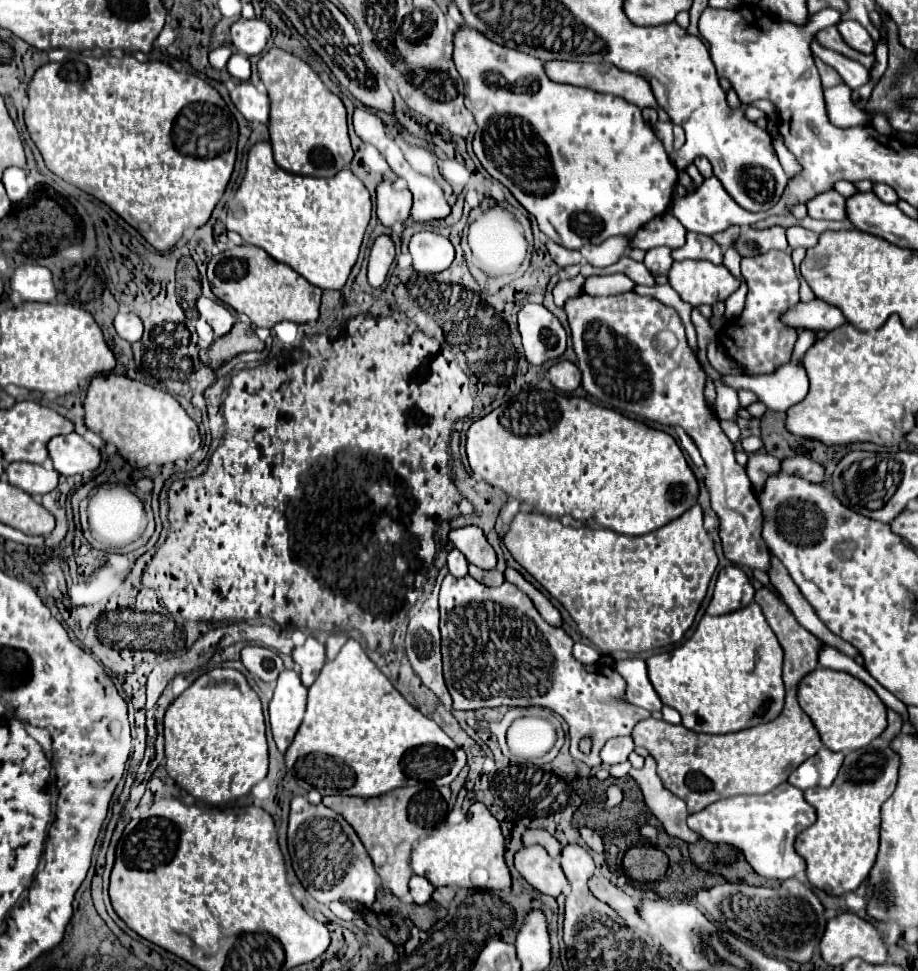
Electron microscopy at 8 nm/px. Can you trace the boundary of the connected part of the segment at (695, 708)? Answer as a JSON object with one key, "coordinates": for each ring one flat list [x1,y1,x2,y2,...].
{"coordinates":[[751,602,751,606,745,606,743,610,737,610,735,614,725,614,717,618,705,614,693,636,683,646,675,648,673,652,661,652,647,658,649,680,661,702,681,714,685,728,705,734,739,732,775,720,781,714,785,702,781,668,783,650,755,602]]}

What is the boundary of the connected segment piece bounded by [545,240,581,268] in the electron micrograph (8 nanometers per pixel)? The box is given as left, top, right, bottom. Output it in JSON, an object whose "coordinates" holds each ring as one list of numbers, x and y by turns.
{"coordinates":[[547,240,545,246,547,246,547,252,551,254,553,262,555,262,557,266,561,266,561,268,565,268,565,266,569,266,569,264,579,264,579,262,581,262,581,254,579,254,577,250,567,250,567,248,555,244,553,240]]}

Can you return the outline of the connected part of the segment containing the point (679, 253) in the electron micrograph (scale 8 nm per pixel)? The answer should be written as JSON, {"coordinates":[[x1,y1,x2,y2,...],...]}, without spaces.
{"coordinates":[[687,232,685,246,673,250,673,258,675,260,709,260,719,266,723,262,723,250,711,236]]}

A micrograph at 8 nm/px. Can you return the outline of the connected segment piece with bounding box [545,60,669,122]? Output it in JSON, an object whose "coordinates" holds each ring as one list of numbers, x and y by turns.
{"coordinates":[[551,60,545,64,545,74,553,80,553,82,559,82,559,84,573,84,573,86,583,86,583,88,589,88,589,90,595,90,595,92,603,92,603,94,615,94,639,108,645,108,645,106,651,106,651,108,657,108,659,112,659,122,667,122,669,116,655,104,655,98,651,94,651,88,647,86,647,82,635,74,629,74,629,72,623,72,623,70,617,70,615,66,611,64,577,64,577,62,565,62,565,60]]}

